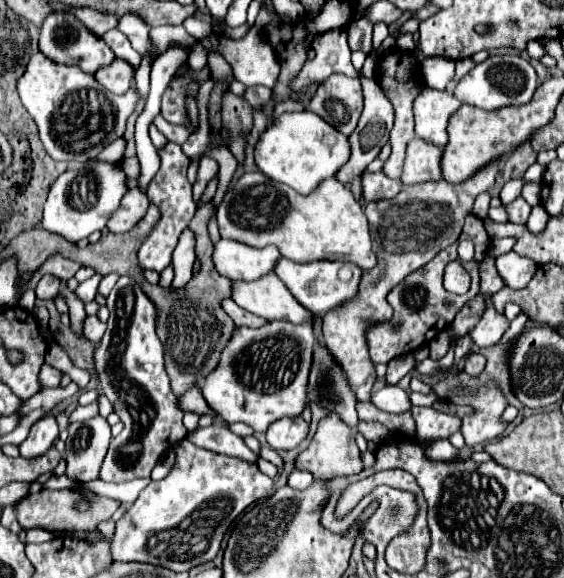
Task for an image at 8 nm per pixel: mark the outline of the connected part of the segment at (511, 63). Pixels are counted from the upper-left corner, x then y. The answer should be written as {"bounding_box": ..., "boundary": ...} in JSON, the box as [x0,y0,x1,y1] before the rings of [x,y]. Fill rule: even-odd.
{"bounding_box":[453,55,537,111],"boundary":[[[489,55],[483,63],[475,65],[465,77],[461,77],[453,93],[461,103],[485,111],[497,111],[503,107],[517,107],[529,103],[533,99],[535,89],[537,89],[537,73],[529,61],[525,61],[519,55]]]}

